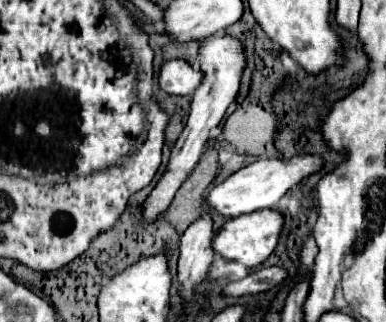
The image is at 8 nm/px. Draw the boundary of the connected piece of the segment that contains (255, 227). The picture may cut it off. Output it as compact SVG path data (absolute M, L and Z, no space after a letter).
M263 209L263 211L253 211L247 215L239 215L233 219L227 219L219 233L211 241L211 249L215 255L221 255L227 261L235 261L245 265L247 269L255 269L261 265L275 249L279 233L283 227L283 215L273 209Z

